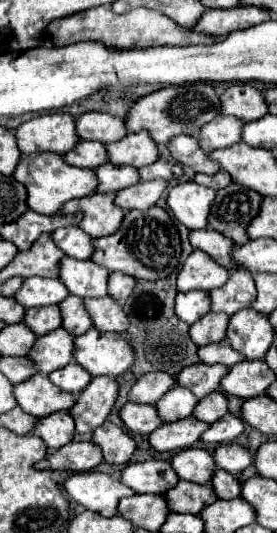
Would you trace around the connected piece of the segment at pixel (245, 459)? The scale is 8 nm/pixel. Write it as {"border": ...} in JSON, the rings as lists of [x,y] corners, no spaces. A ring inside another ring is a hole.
{"border":[[[225,444],[213,450],[213,460],[217,462],[217,468],[229,474],[239,474],[253,464],[253,454],[239,444]]]}

